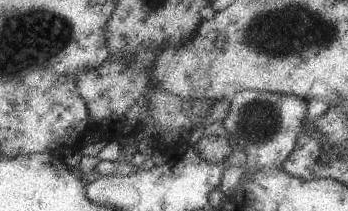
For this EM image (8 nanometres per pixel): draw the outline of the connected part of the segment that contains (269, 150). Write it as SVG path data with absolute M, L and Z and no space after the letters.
M244 90L234 98L232 110L226 116L226 126L232 132L230 139L233 144L248 154L245 174L284 164L286 158L294 152L294 146L307 120L308 103L308 98L264 90Z

